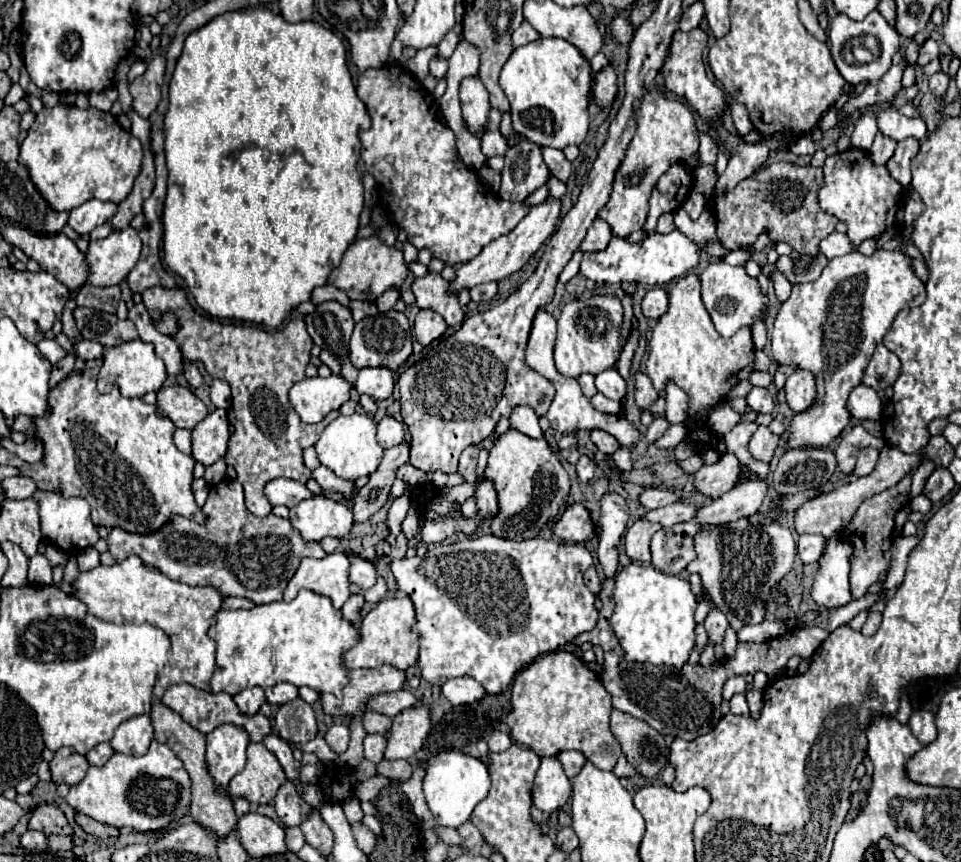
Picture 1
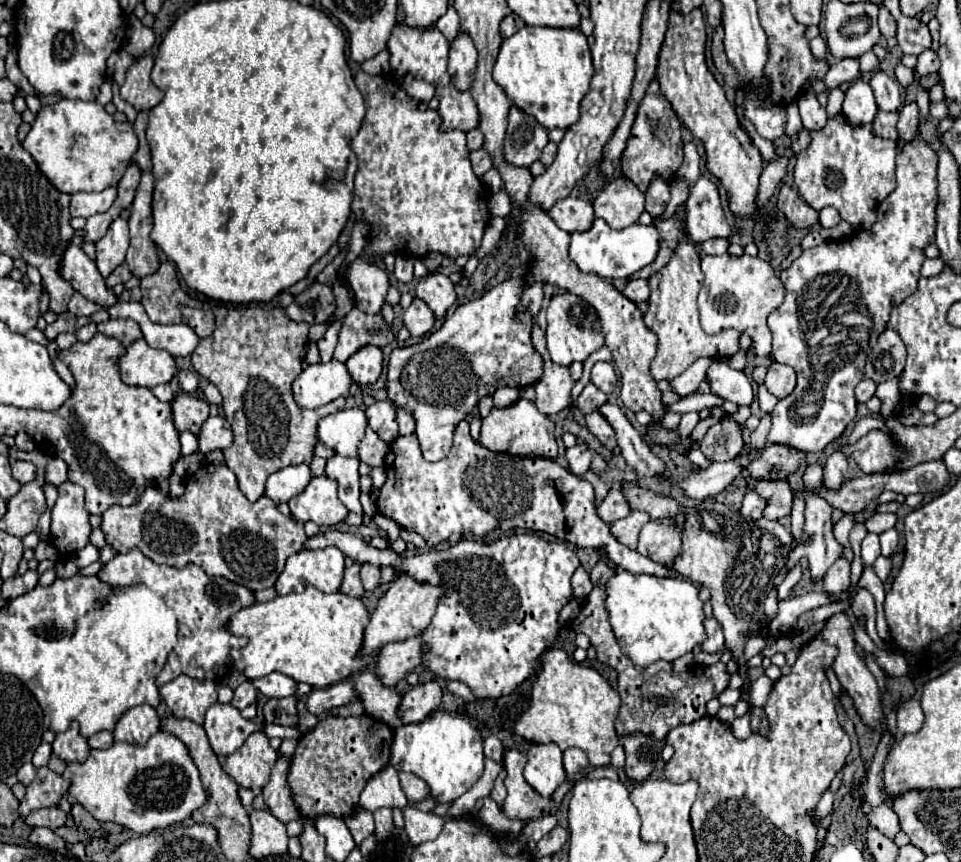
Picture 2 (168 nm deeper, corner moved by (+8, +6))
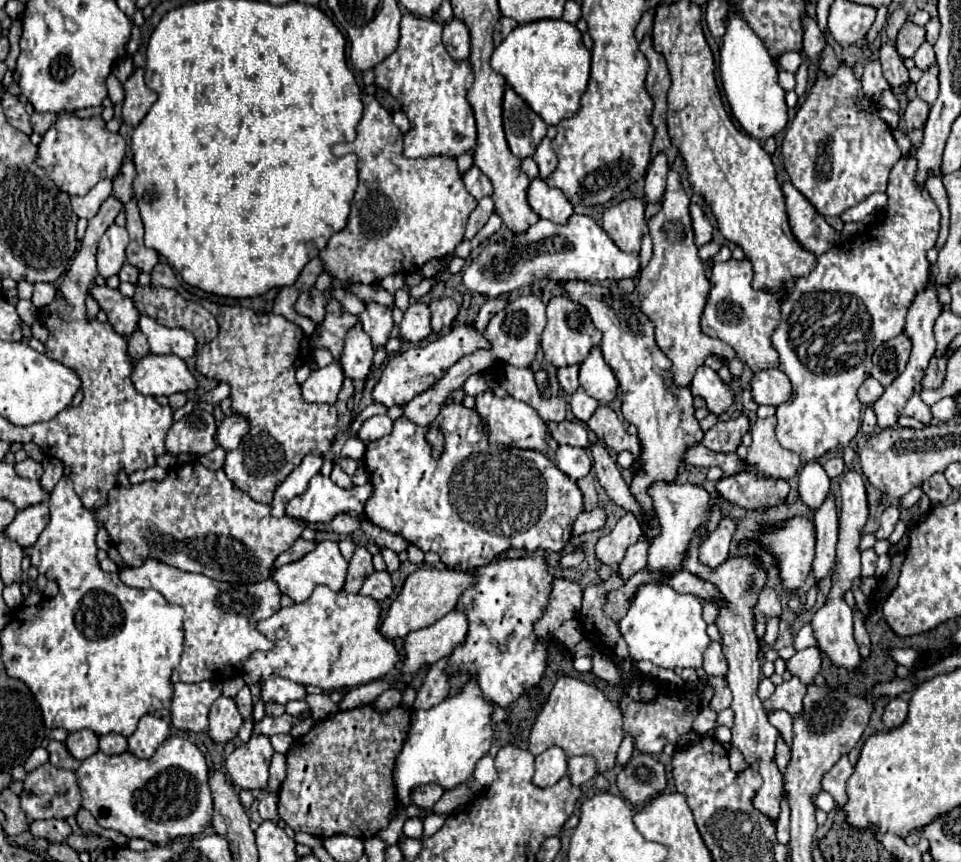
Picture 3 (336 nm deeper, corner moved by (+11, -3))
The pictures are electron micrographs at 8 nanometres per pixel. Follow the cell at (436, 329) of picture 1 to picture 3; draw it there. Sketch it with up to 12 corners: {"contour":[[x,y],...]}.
{"contour":[[426,303],[406,309],[400,337],[420,343],[432,333]]}

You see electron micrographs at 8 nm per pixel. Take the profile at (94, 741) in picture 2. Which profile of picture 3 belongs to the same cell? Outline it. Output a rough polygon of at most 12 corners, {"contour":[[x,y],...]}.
{"contour":[[116,733],[100,737],[104,755],[124,753],[126,737]]}

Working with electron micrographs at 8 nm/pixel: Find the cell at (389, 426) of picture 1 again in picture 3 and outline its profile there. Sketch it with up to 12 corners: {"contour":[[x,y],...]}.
{"contour":[[374,415],[362,425],[358,437],[376,441],[392,431],[388,415]]}

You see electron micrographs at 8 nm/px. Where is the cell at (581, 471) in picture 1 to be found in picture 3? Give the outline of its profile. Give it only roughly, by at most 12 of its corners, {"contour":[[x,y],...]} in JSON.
{"contour":[[560,445],[556,465],[572,481],[590,473],[586,449]]}

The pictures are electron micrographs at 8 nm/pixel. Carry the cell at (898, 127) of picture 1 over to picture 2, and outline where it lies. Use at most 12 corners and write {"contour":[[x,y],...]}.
{"contour":[[883,70],[869,80],[879,110],[899,110],[899,84]]}

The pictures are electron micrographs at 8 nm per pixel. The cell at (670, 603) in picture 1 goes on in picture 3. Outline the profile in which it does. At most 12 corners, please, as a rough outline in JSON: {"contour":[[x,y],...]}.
{"contour":[[646,583],[620,633],[634,661],[702,667],[702,605]]}

